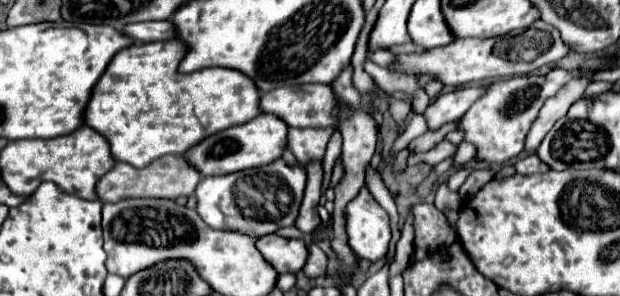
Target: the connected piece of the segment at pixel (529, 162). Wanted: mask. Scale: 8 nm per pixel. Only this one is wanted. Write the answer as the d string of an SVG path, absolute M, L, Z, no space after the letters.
M535 153L517 159L515 169L517 169L517 173L523 173L523 175L533 175L533 173L545 173L545 171L549 171L549 167Z

